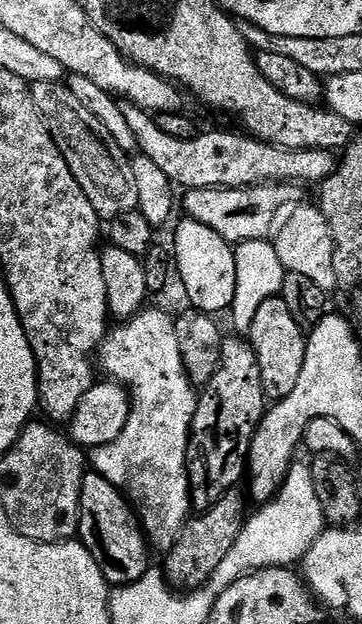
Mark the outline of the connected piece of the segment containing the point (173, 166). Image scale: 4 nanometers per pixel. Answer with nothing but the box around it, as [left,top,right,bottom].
[123,103,338,190]

